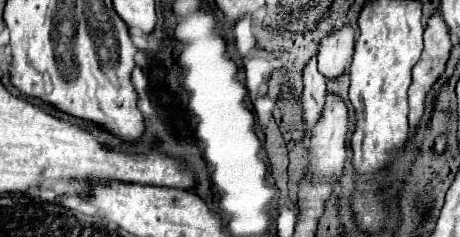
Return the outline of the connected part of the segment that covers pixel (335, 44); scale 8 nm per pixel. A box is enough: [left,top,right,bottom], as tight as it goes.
[319,24,355,78]

